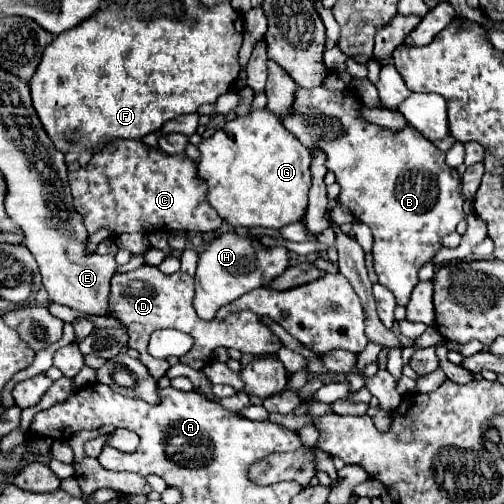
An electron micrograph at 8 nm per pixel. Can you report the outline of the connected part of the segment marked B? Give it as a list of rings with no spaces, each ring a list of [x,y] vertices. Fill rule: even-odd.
[[[326,83],[312,89],[298,85],[292,113],[280,117],[280,121],[304,147],[320,149],[326,155],[326,167],[334,171],[336,183],[342,187],[338,203],[350,209],[356,221],[362,221],[372,229],[372,255],[378,281],[394,293],[398,305],[406,305],[418,283],[420,267],[434,259],[434,255],[442,249],[442,237],[456,231],[456,225],[464,219],[464,195],[458,171],[448,167],[444,153],[414,127],[408,125],[402,131],[390,131],[366,121],[360,115],[360,101],[350,89],[332,91]]]

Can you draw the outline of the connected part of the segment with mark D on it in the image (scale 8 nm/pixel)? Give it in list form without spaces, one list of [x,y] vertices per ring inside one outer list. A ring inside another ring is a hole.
[[[142,265],[140,269],[128,271],[128,273],[116,273],[112,277],[112,291],[110,291],[110,305],[116,307],[116,319],[120,319],[128,329],[132,337],[132,347],[138,349],[140,361],[148,363],[148,339],[154,329],[178,329],[188,333],[194,339],[192,349],[180,357],[184,365],[190,365],[192,369],[204,369],[210,361],[210,353],[216,347],[234,347],[242,353],[252,355],[264,355],[264,353],[276,353],[280,349],[280,339],[260,323],[260,317],[256,313],[236,313],[226,321],[204,321],[194,311],[194,277],[188,273],[172,273],[164,275],[158,267]]]

